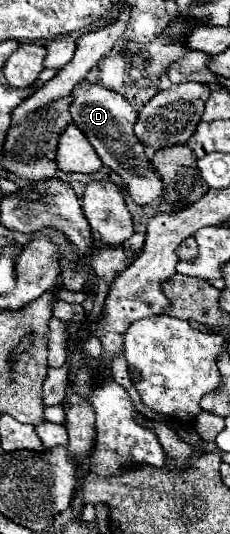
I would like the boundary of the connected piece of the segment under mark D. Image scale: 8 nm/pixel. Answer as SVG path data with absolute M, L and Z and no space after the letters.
M90 84L88 88L82 86L72 92L70 114L72 114L72 122L86 134L86 138L94 146L96 154L104 162L104 166L112 168L114 172L118 172L124 178L124 182L128 184L130 196L136 204L146 206L160 198L162 182L160 182L156 170L152 168L152 164L146 160L144 146L134 136L132 128L134 128L138 114L124 96L120 96L114 90L104 88L100 84Z

